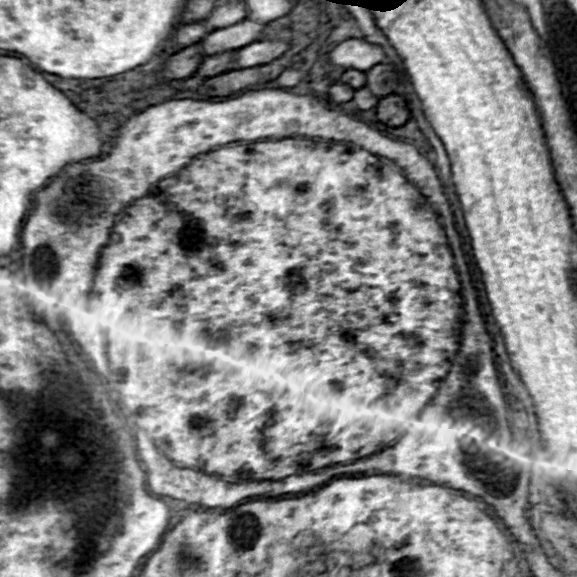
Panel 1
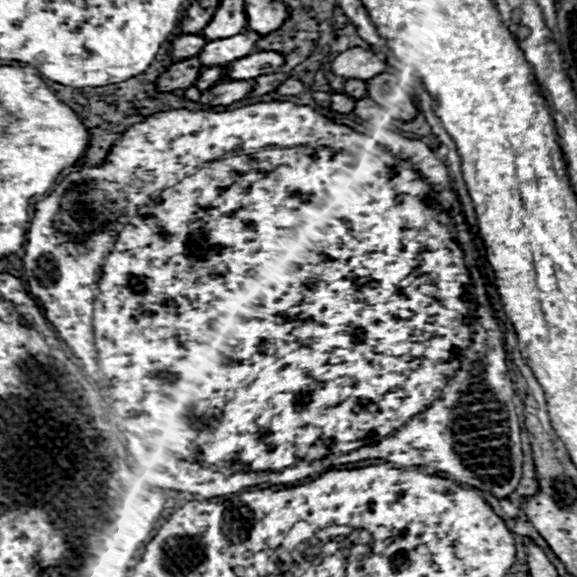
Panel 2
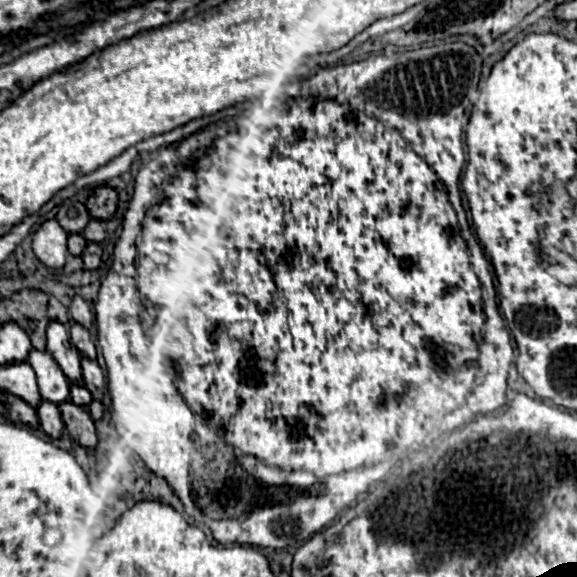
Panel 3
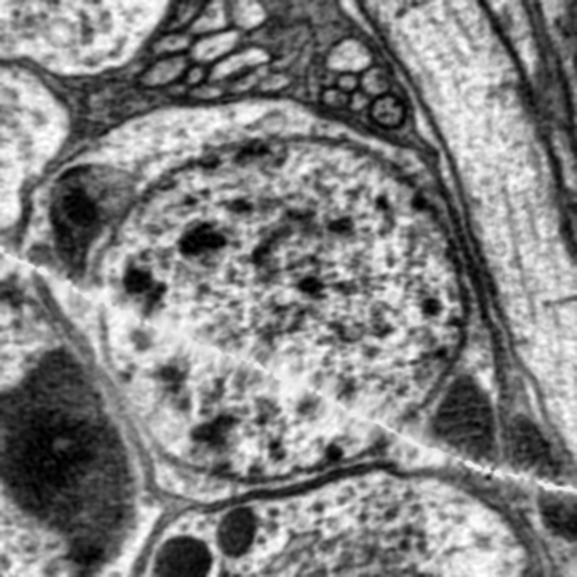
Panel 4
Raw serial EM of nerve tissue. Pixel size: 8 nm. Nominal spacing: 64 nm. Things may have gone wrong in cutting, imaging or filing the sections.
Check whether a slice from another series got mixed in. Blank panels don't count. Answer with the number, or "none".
none

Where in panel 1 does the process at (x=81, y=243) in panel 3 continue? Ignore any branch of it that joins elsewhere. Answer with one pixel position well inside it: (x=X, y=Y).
(x=357, y=79)

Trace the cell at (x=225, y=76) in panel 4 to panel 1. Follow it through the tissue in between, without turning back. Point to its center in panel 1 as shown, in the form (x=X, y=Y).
(x=262, y=53)

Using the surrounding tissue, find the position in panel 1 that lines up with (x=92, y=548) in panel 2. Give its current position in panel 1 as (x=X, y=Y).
(x=100, y=542)

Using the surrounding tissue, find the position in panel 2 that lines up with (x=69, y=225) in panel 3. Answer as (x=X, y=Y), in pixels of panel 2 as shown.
(x=372, y=85)

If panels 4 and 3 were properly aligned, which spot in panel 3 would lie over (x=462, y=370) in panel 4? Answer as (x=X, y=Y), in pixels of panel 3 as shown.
(x=360, y=96)

